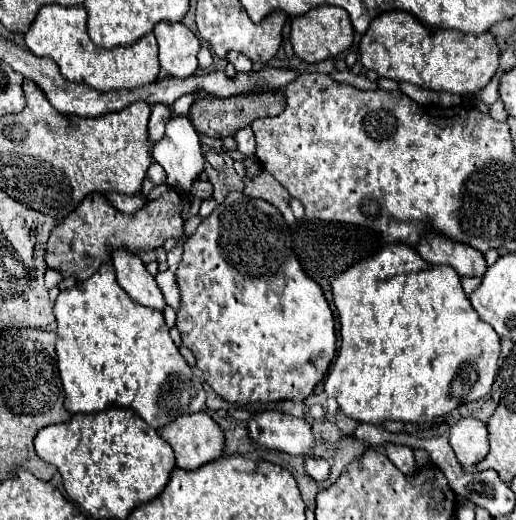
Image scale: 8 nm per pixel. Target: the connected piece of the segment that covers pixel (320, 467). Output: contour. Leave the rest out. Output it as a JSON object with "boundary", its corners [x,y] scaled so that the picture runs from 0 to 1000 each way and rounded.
{"boundary":[[[595,875],[591,883],[591,906],[599,917],[607,917],[610,925],[630,925],[638,917],[638,890],[626,879],[614,875]]]}

